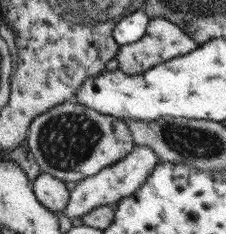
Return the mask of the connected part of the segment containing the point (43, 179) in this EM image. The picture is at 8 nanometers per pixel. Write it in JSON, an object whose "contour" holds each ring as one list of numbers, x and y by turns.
{"contour":[[41,173,33,183,34,196,52,212,60,212,70,199,66,184,47,173]]}

